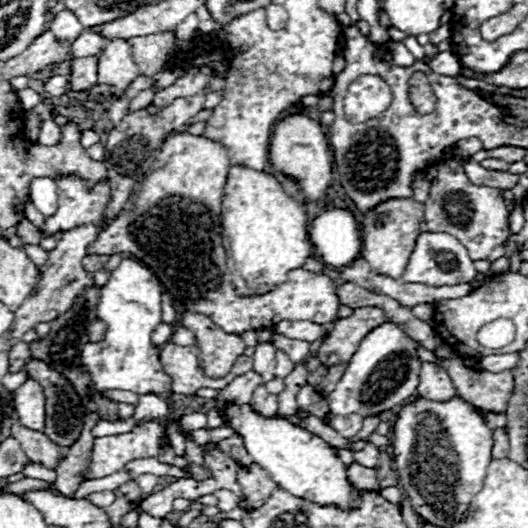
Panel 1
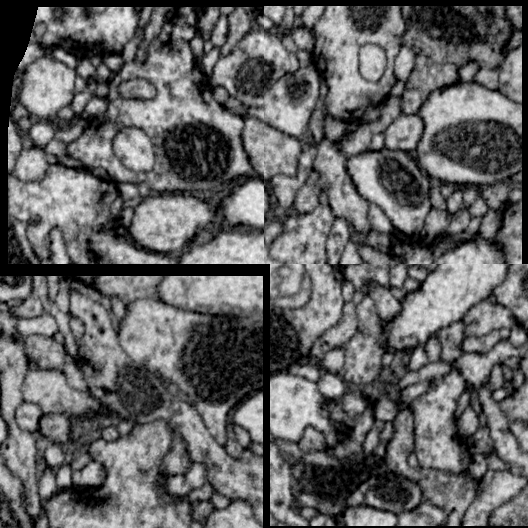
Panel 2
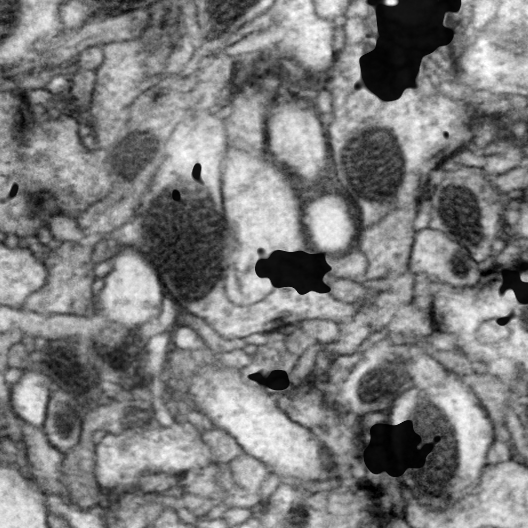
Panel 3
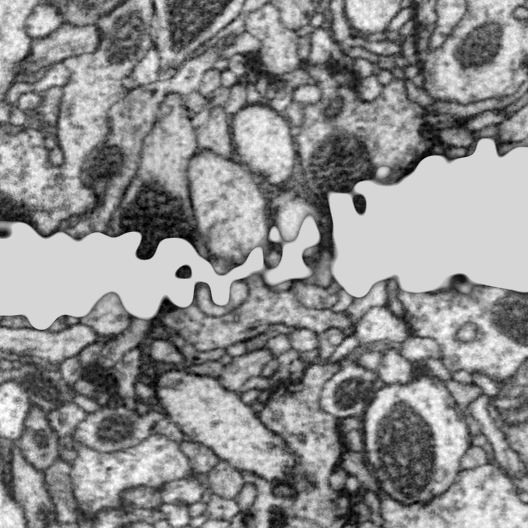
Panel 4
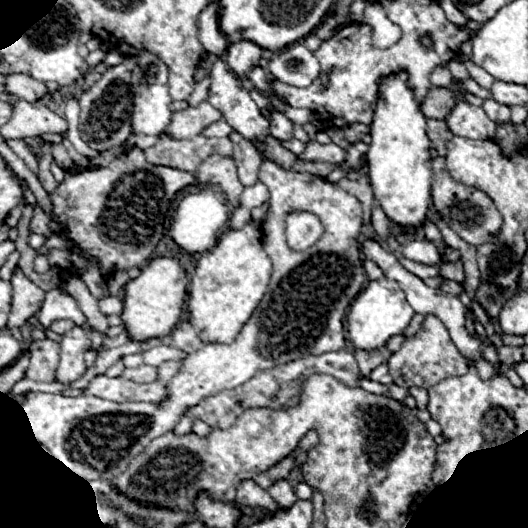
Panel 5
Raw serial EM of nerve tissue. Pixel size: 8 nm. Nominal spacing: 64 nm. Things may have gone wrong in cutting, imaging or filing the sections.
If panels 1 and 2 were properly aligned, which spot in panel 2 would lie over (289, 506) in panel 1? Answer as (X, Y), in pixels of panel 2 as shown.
(518, 287)

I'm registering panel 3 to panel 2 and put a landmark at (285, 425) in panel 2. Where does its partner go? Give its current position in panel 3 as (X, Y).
(111, 301)

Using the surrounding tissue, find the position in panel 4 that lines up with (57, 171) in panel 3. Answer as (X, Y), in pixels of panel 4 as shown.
(27, 187)

